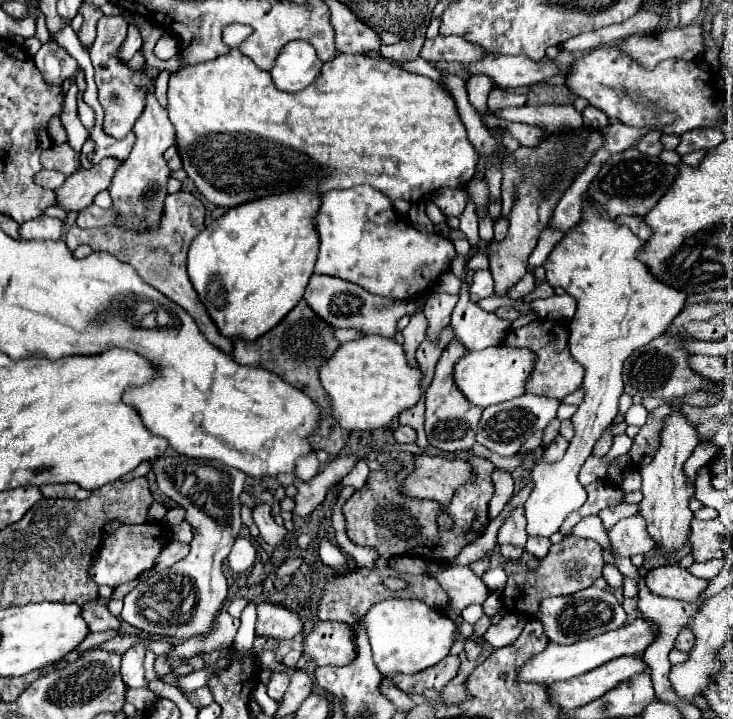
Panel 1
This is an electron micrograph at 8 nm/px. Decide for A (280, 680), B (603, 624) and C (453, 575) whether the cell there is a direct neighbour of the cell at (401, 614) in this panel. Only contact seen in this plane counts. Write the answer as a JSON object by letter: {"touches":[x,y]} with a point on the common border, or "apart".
{"A":"apart","B":"apart","C":{"touches":[448,616]}}

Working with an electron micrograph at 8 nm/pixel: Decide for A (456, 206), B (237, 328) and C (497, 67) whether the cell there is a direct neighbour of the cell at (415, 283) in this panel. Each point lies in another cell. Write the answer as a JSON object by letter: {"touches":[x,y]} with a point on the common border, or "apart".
{"A":"apart","B":{"touches":[317,232]},"C":"apart"}

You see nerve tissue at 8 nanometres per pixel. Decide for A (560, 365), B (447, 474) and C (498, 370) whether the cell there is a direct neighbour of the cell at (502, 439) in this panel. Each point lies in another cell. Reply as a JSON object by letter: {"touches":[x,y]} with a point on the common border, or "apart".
{"A":{"touches":[544,395]},"B":"apart","C":{"touches":[506,400]}}

